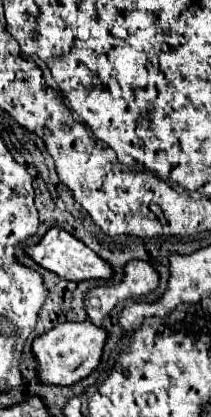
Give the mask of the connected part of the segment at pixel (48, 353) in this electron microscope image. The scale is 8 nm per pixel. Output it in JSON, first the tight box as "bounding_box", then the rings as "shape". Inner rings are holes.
{"bounding_box":[31,320,107,386],"shape":[[[89,320],[63,322],[63,324],[57,324],[43,334],[39,334],[31,346],[31,354],[37,362],[35,372],[37,372],[39,382],[57,384],[57,386],[71,386],[71,384],[83,380],[99,364],[105,340],[107,340],[105,330],[95,326],[95,324],[89,324]]]}

